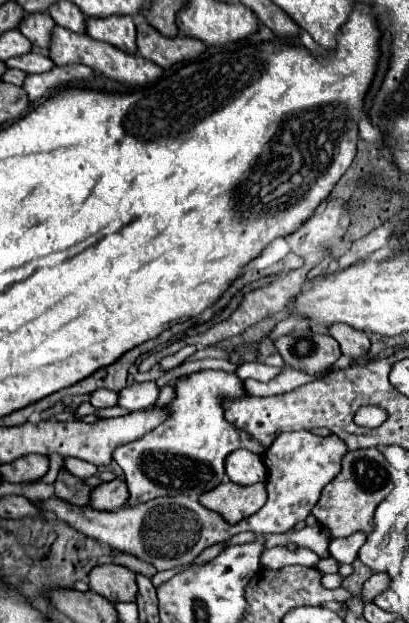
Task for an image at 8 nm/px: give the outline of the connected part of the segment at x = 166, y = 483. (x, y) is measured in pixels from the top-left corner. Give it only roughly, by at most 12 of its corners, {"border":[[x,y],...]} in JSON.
{"border":[[200,370],[174,384],[168,418],[112,458],[130,504],[198,500],[224,460],[264,446],[224,418],[244,380]]}

